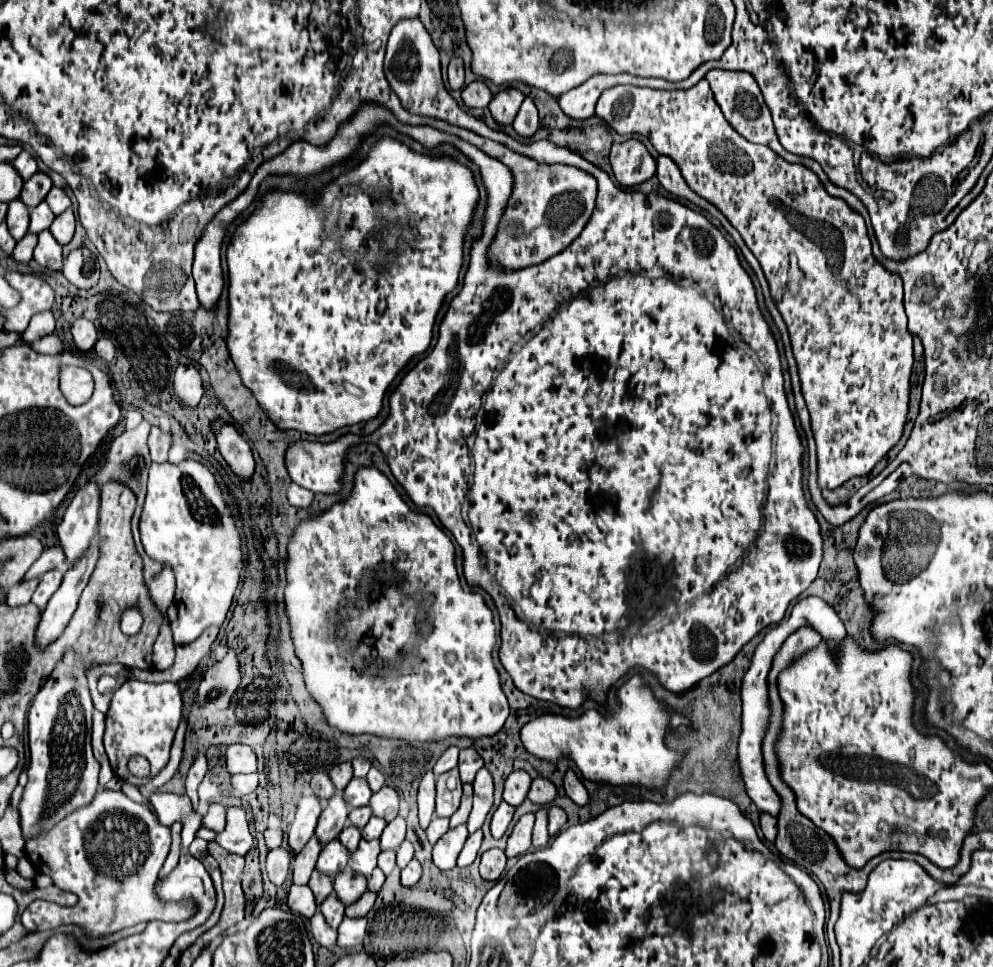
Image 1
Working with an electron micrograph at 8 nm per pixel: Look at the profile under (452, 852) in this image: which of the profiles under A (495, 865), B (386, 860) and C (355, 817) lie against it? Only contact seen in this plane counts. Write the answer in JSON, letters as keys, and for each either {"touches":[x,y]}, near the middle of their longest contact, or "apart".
{"A":"apart","B":"apart","C":"apart"}

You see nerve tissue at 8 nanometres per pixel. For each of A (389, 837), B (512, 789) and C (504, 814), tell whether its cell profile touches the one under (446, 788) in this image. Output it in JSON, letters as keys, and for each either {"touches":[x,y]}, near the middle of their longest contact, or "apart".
{"A":"apart","B":"apart","C":"apart"}

